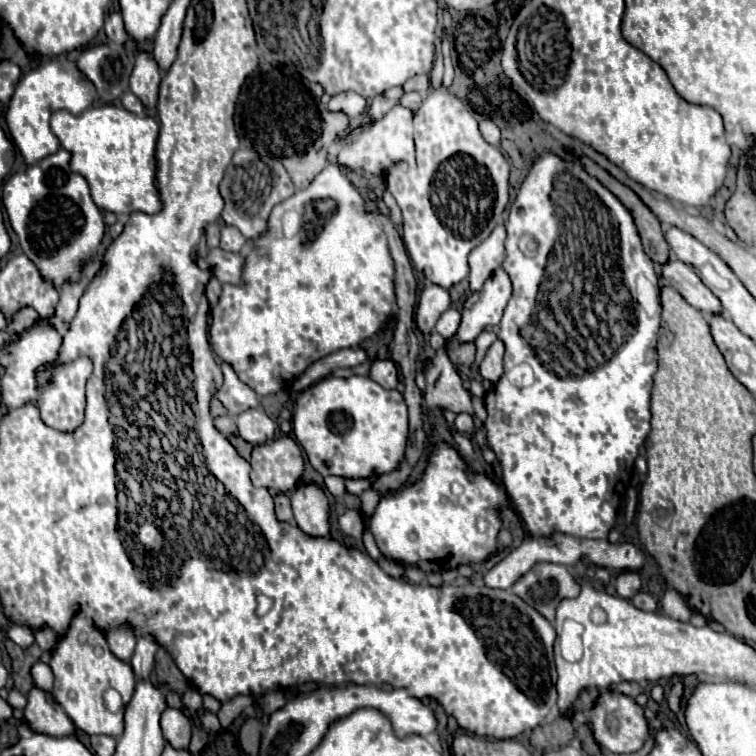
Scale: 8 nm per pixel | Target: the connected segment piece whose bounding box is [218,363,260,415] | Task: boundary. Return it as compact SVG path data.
M222 363L220 367L222 367L222 373L224 373L224 385L218 391L218 399L226 405L228 413L240 415L246 409L258 407L260 405L258 395L236 377L234 369L228 363Z

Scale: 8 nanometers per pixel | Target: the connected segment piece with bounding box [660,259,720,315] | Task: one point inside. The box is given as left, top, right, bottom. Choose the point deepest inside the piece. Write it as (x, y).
(681, 277)

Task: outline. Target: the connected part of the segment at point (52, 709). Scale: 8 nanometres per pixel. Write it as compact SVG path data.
M38 687L28 693L28 705L24 709L24 721L36 733L50 737L70 737L76 735L74 723L68 719L64 709L54 701L54 697Z

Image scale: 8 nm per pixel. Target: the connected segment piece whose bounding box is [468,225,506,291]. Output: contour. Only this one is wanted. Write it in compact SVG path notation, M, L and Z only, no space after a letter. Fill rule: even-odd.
M498 225L490 237L486 241L482 241L470 255L468 255L468 263L470 263L470 289L476 291L480 289L480 285L484 285L484 281L492 275L492 271L496 267L502 265L506 253L504 253L504 239L506 239L506 227Z

